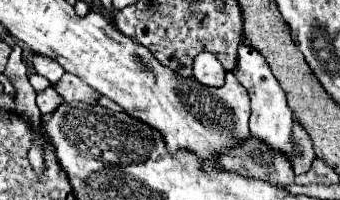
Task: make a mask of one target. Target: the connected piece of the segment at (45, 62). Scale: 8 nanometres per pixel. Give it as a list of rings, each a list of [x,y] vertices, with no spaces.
[[[33,55],[33,69],[39,75],[47,77],[51,81],[51,85],[55,85],[59,81],[59,77],[65,73],[57,61],[51,61],[51,57],[39,57],[39,55]]]

